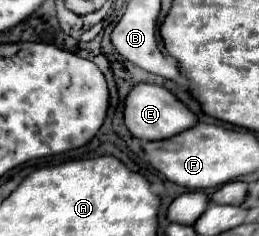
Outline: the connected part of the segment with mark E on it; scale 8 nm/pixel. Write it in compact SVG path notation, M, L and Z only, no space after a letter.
M138 83L130 89L126 95L124 103L124 123L128 131L138 137L142 143L144 141L158 141L158 139L168 139L172 135L178 135L178 131L186 131L186 127L192 127L196 123L196 115L188 111L168 89L150 85L150 83Z

